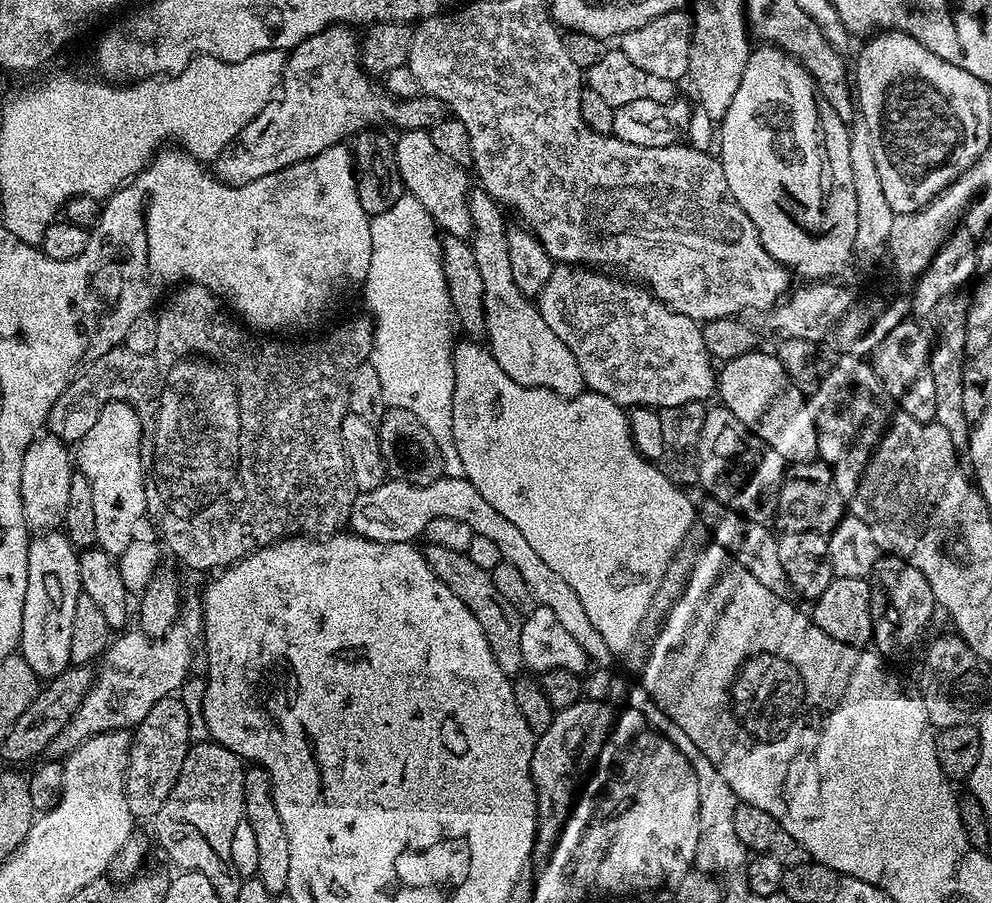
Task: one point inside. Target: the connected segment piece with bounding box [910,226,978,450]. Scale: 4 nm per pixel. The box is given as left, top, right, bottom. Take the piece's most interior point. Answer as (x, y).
(939, 304)

